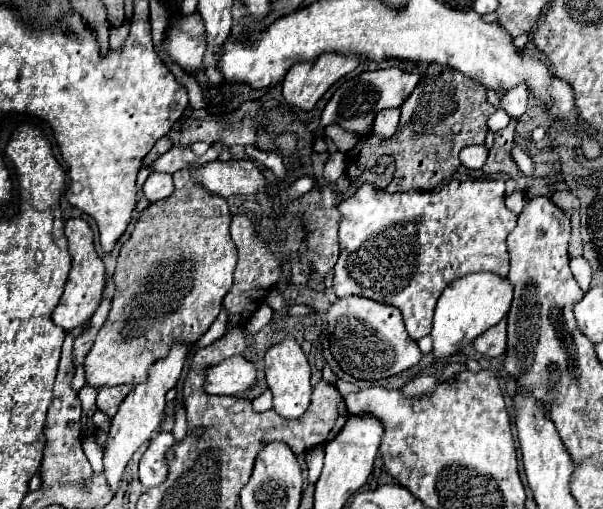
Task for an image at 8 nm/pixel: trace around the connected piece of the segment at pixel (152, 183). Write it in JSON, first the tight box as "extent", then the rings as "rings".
{"extent":[143,172,175,202],"rings":[[[153,172],[143,186],[143,194],[151,202],[157,202],[157,200],[171,196],[173,190],[175,190],[173,178],[171,178],[171,174],[165,174],[165,172]]]}

